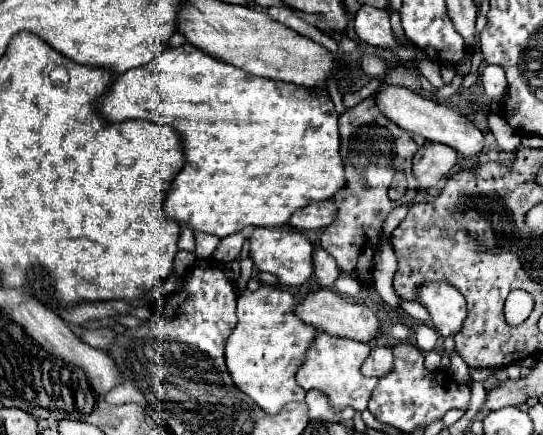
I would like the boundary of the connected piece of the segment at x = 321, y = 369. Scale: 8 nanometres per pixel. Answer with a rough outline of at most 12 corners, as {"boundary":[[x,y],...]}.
{"boundary":[[318,333],[296,373],[336,409],[364,411],[378,378],[368,343]]}

